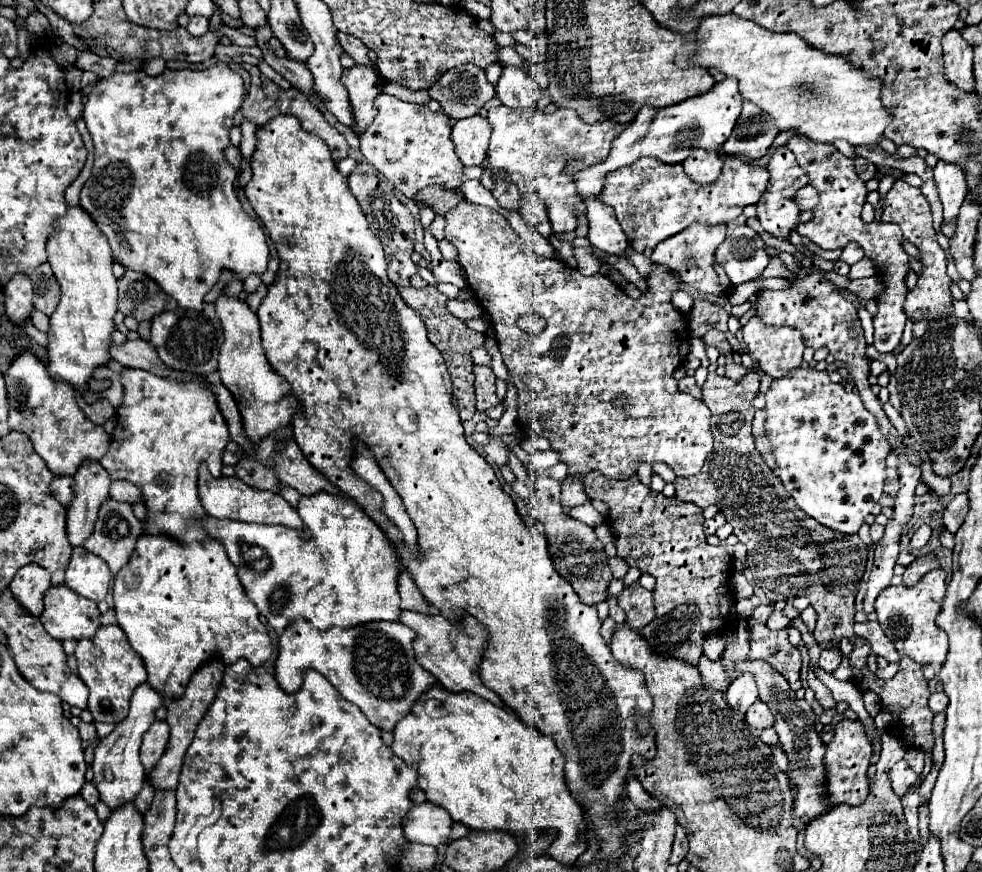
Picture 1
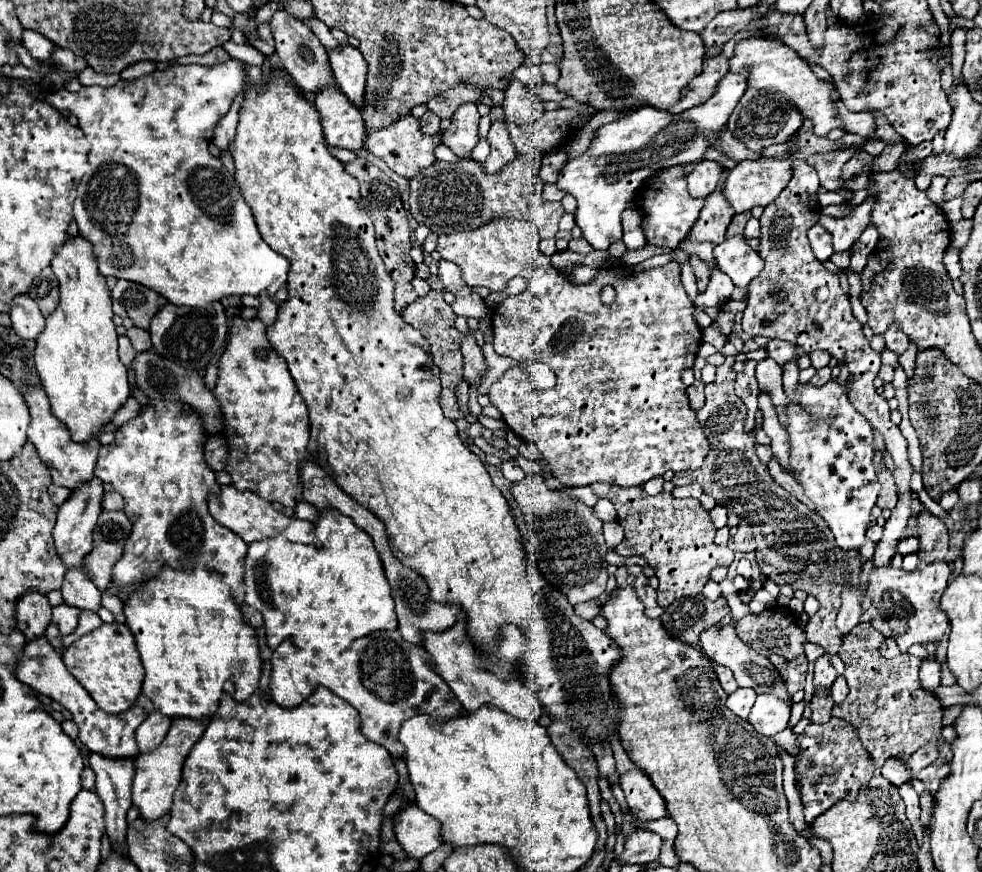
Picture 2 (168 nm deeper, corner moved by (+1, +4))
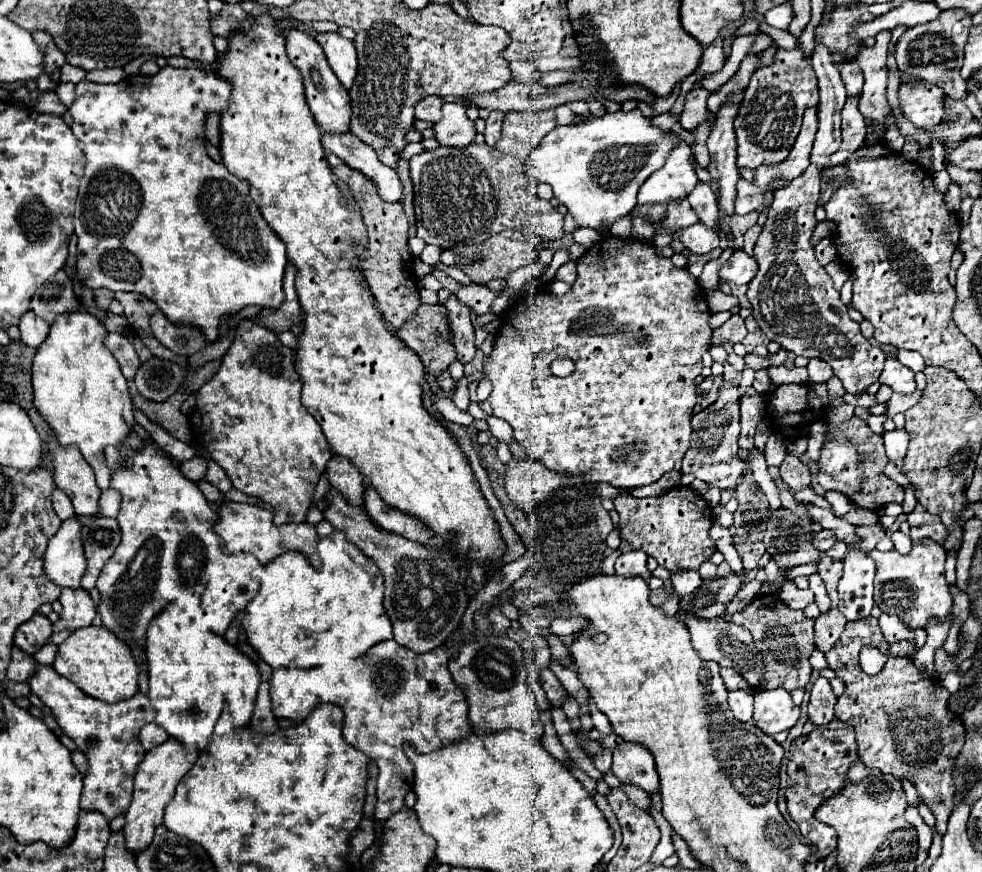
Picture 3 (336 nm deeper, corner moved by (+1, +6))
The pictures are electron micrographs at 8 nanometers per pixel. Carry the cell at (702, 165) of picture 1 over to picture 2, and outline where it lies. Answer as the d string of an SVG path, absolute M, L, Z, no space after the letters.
M700 160L700 162L696 162L694 170L686 176L688 192L692 196L698 196L698 198L708 196L710 192L716 190L722 172L724 172L724 168L718 162L714 162L714 160Z

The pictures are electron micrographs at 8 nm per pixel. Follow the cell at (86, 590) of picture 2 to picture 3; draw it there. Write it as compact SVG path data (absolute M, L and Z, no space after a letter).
M62 590L60 594L62 612L58 622L54 624L54 632L60 630L78 630L92 624L96 616L96 606L86 590Z

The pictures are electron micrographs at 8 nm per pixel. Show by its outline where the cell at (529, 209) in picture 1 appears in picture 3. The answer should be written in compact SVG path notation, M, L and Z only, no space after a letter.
M554 110L534 114L506 114L502 136L496 146L466 146L424 150L410 160L414 182L414 210L418 236L442 250L454 246L482 244L502 230L532 232L558 240L562 236L562 214L550 202L536 196L536 184L526 178L524 162L530 150L556 126Z

